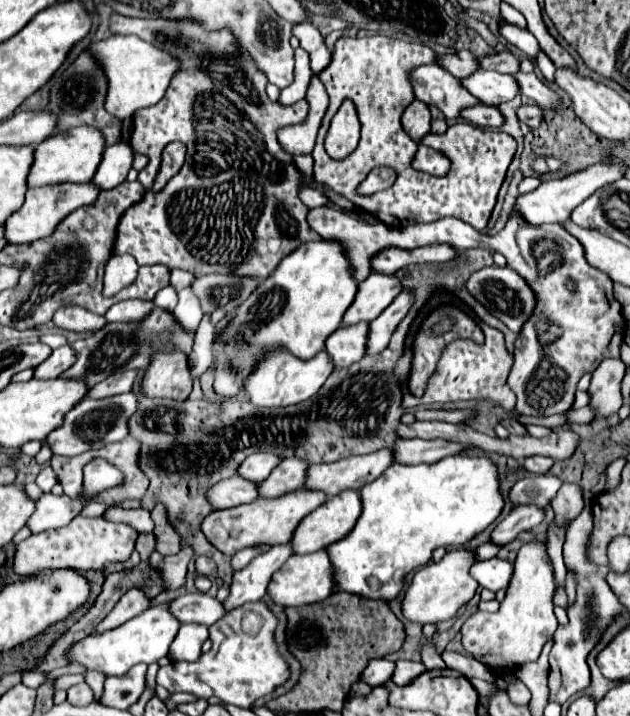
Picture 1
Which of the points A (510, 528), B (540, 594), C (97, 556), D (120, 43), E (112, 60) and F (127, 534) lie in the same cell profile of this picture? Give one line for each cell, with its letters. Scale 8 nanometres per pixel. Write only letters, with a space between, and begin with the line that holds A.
A
B
C F
D E

